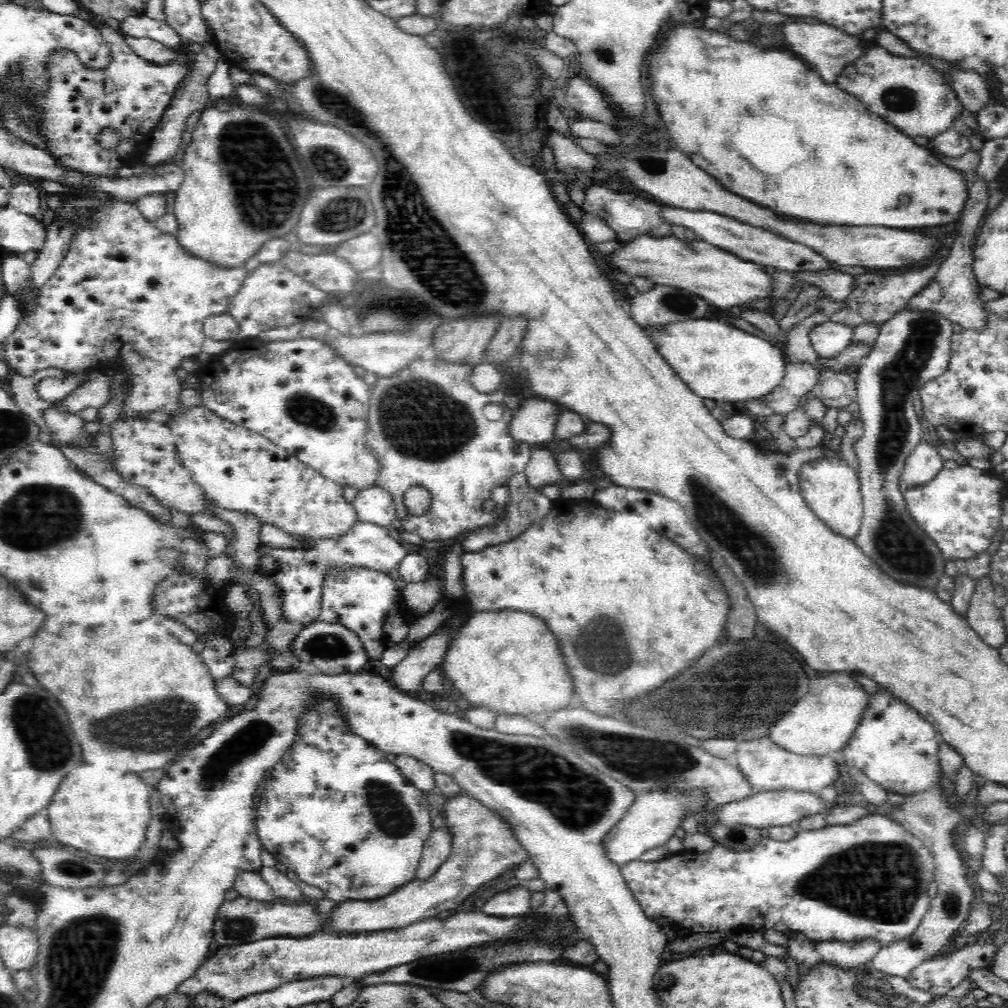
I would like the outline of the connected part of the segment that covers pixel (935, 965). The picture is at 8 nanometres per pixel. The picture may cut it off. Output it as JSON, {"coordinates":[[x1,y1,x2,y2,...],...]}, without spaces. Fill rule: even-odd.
{"coordinates":[[991,933,980,936,980,941,971,945,965,945,961,949,954,950,944,956,933,958,922,962,922,965,916,966,914,970,908,974,907,981,912,988,930,992,933,995,946,994,952,988,958,986,966,976,970,974,970,970,978,970,978,968,990,968,995,954,996,946,990,943]]}

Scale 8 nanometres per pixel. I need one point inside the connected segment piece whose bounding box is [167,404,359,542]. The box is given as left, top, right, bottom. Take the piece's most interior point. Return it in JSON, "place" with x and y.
{"place":[239,469]}

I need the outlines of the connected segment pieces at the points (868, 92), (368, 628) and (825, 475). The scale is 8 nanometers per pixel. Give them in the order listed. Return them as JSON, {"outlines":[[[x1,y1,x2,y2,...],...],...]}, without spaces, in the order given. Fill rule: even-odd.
{"outlines":[[[871,42,866,44,861,57,843,68,835,85,854,94,869,111,882,114,880,118,904,134,934,137,950,129,956,115,963,111,962,103,956,99,951,87,940,82,940,74,927,62,889,53,886,48]],[[354,567,350,570,331,571,322,586,322,606,320,610,320,621,338,622,346,628,353,630,361,639,363,649,370,659,378,660,384,652,384,646,389,642,384,633,383,620,390,614,390,610,396,610,399,604,401,616,406,625,410,620,417,620,417,614,413,614,410,607,406,606,401,594,400,581,395,581,388,572,368,569,365,567]],[[830,453,826,459,802,465,798,478,802,497,814,514,838,535,854,539,862,520,862,496,856,469,846,464,840,455]]]}

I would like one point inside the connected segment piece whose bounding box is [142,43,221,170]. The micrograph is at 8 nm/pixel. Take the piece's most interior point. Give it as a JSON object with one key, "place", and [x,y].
{"place":[192,94]}

